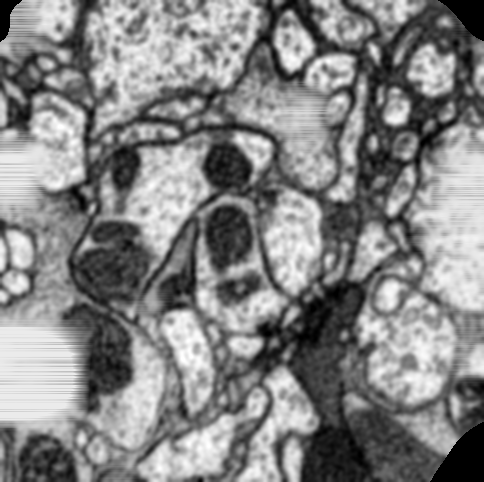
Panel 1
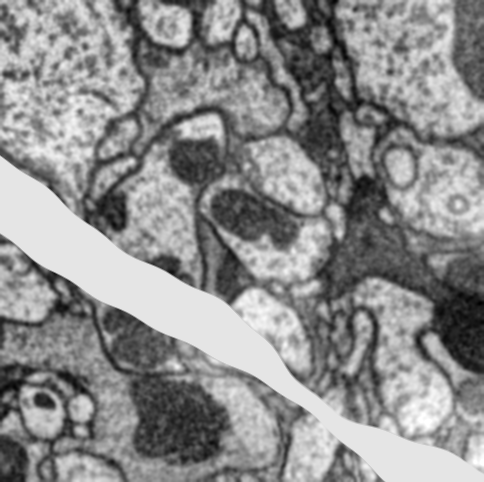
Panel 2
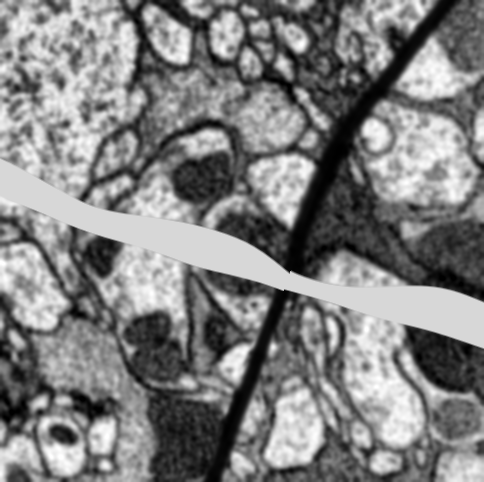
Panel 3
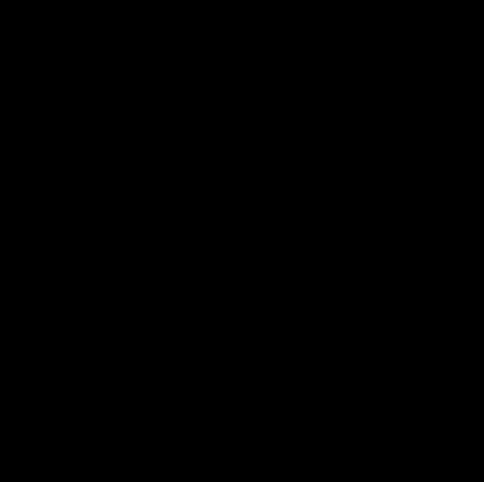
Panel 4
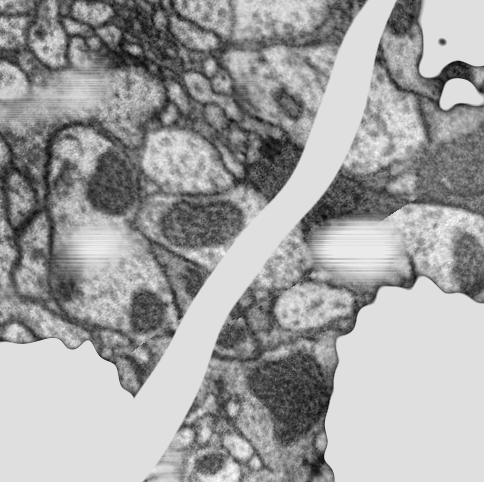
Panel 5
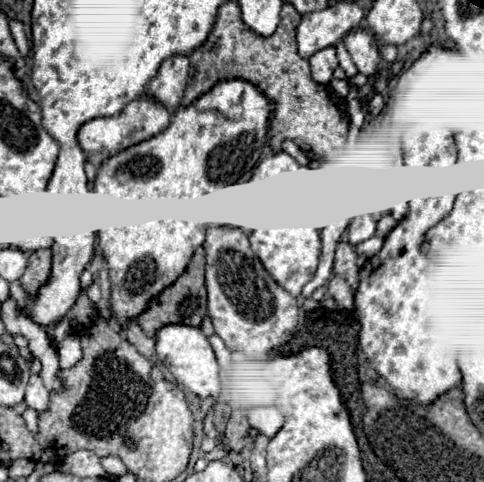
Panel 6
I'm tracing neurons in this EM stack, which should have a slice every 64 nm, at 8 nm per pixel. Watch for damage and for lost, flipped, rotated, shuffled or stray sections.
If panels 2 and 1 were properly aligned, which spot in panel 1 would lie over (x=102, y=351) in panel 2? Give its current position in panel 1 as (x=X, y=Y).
(x=79, y=249)

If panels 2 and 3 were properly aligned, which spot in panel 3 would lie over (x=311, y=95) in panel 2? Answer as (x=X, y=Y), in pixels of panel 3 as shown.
(x=323, y=119)

